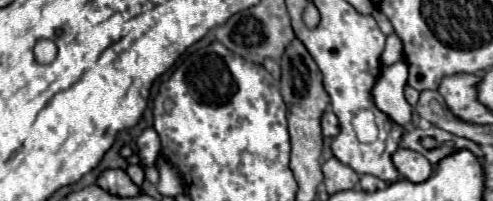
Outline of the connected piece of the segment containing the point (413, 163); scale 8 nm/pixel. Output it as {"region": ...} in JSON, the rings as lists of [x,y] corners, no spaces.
{"region":[[[399,149],[393,155],[393,163],[401,177],[405,177],[411,183],[423,183],[433,175],[433,165],[421,153],[409,149]]]}

